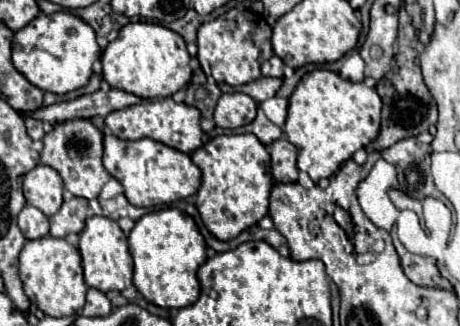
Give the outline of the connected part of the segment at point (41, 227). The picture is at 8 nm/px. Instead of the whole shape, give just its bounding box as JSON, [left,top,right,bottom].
[19,205,49,239]

